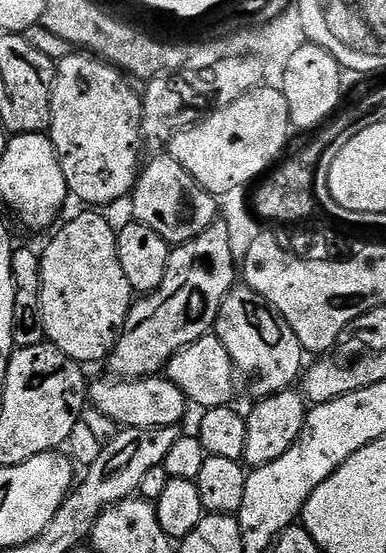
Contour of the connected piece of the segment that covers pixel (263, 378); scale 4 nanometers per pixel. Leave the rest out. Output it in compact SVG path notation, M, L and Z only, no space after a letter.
M235 287L226 295L217 316L215 335L223 347L227 347L240 372L242 369L249 376L249 389L254 398L270 397L298 384L303 373L303 350L299 339L276 309L255 290Z

